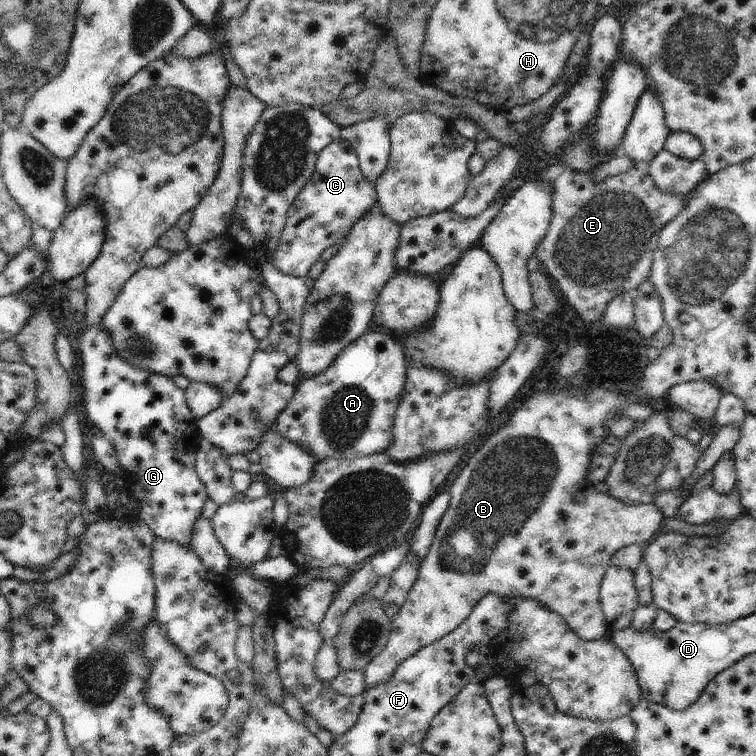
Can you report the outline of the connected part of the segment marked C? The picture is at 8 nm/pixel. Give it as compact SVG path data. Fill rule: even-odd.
M336 139L326 145L318 155L313 175L302 187L295 201L287 210L287 219L282 234L279 236L277 248L271 263L284 274L291 277L306 277L309 268L320 259L326 248L342 241L350 232L356 220L364 215L377 202L375 184L371 183L360 170L356 149L350 141Z

